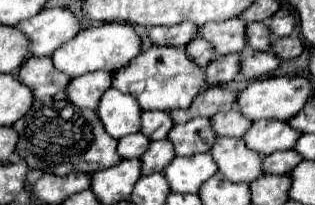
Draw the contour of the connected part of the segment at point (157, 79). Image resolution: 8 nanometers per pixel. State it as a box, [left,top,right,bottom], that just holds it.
[112,45,206,111]

